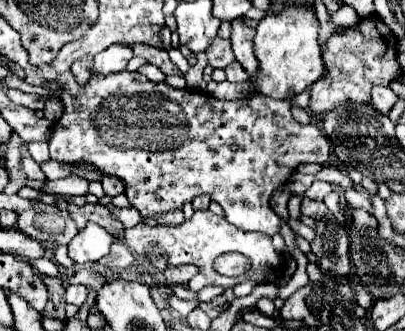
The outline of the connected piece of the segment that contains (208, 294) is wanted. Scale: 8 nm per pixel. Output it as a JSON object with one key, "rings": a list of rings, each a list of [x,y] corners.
{"rings":[[[206,286],[198,292],[198,300],[200,302],[208,302],[221,295],[224,292],[224,289],[219,286]]]}

